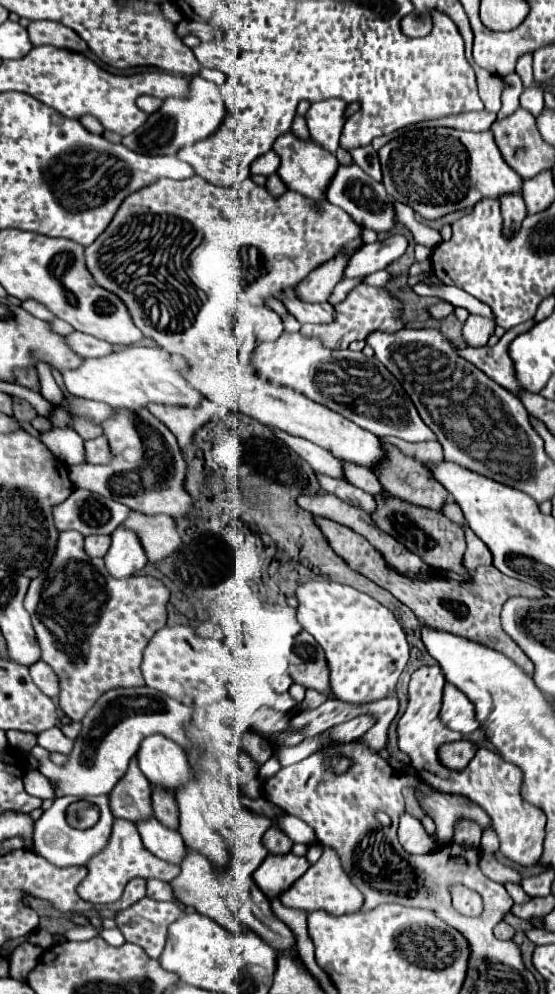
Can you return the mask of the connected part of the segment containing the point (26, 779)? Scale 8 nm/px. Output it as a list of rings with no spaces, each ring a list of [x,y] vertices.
[[[37,769],[28,770],[23,776],[24,788],[28,794],[42,800],[55,799],[55,792],[48,779]]]

